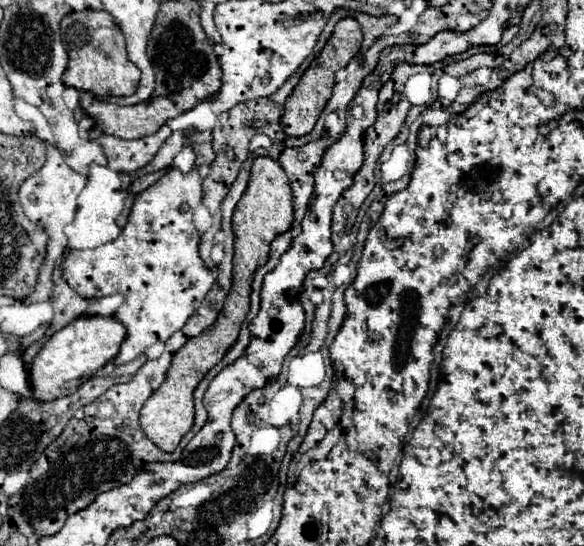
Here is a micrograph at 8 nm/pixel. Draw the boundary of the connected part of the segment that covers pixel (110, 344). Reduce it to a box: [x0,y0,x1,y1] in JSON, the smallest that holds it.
[30,316,126,400]

